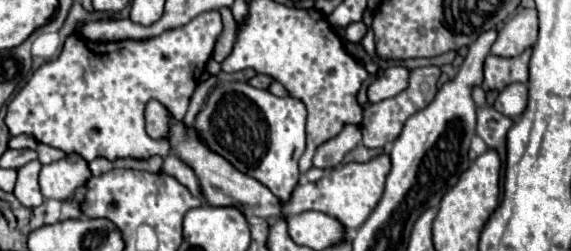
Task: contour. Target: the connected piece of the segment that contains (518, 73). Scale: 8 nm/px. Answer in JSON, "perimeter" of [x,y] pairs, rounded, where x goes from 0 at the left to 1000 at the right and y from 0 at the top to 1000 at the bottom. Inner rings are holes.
{"perimeter":[[[928,199],[904,231],[876,231],[876,223],[851,223],[848,247],[848,327],[844,351],[879,367],[890,335],[900,327],[925,327],[925,239],[928,239]]]}

